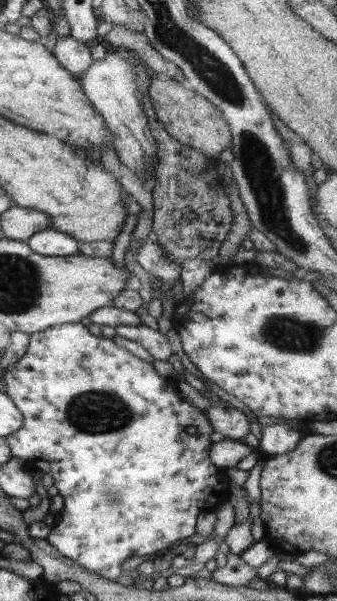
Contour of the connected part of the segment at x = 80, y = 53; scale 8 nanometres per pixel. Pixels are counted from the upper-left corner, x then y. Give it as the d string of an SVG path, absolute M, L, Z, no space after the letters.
M57 36L53 56L72 75L81 77L92 63L92 55L87 45L83 45L71 36Z

